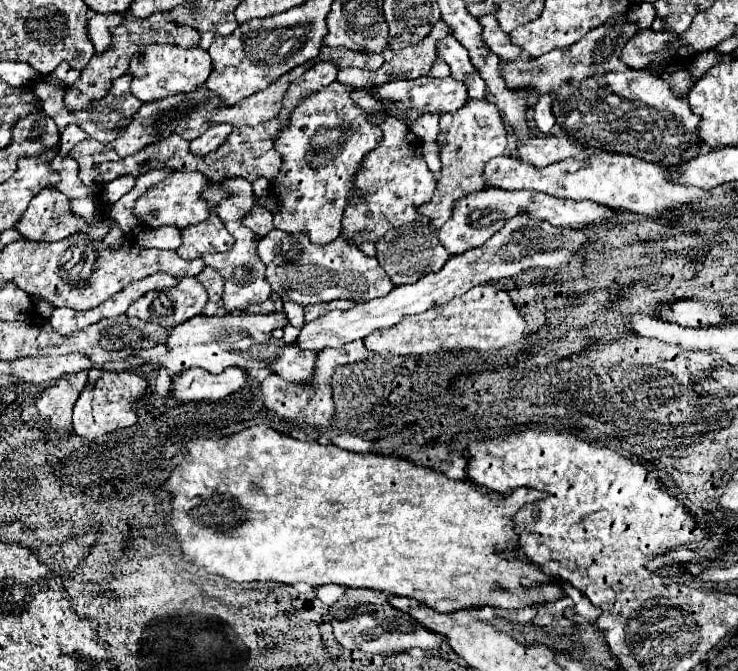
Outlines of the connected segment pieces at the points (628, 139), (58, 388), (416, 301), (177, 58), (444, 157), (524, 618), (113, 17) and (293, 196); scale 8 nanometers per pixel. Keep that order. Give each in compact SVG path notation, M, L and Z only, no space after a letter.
M611 17L607 25L591 29L581 41L567 49L555 49L539 59L503 63L501 75L507 89L527 89L539 95L553 95L551 111L557 125L575 143L643 157L653 163L677 165L695 157L695 149L701 145L697 127L701 117L689 109L687 99L677 99L669 85L649 71L627 69L619 61L623 45L633 37L637 27L627 17Z
M79 371L65 375L57 383L45 387L39 399L35 401L41 417L53 427L71 429L73 405L77 403L85 383L87 383L87 371Z
M529 217L511 219L505 223L505 227L499 233L495 233L495 237L491 237L479 249L471 249L467 253L451 257L439 273L427 273L417 283L395 287L385 297L379 297L367 303L357 303L349 311L329 311L327 315L311 323L305 323L297 343L301 349L321 351L327 347L341 347L343 343L365 339L375 329L397 325L401 317L417 315L417 313L427 311L433 305L447 303L453 297L463 295L475 285L497 281L503 277L515 277L521 271L531 269L531 267L555 269L559 265L565 265L569 263L569 257L583 245L583 241L585 241L585 229L569 229L569 227L561 229L561 227L547 225L543 221L531 221Z
M147 45L141 47L129 63L127 75L131 77L131 95L139 101L155 101L177 93L191 93L199 85L203 85L211 73L211 57L207 51L199 49L175 49L173 45Z
M469 99L457 113L445 113L439 121L439 159L441 159L441 175L437 177L437 189L431 201L417 207L417 213L429 217L431 225L437 229L453 215L455 201L473 193L487 189L487 181L483 179L485 163L491 157L503 155L507 147L507 131L501 121L501 113L493 103Z
M523 607L517 611L505 611L505 617L511 621L517 621L517 623L529 623L535 617L535 613L537 613L535 607Z
M95 13L89 19L89 37L97 49L97 53L103 53L103 49L107 49L107 45L111 43L111 31L109 27L119 25L121 15L119 13Z
M335 81L327 89L323 89L323 93L313 93L311 97L307 97L307 101L301 101L289 121L289 127L283 129L283 133L279 133L279 141L275 141L275 149L283 155L279 177L271 181L271 195L279 207L275 215L275 227L289 233L307 231L309 239L319 245L331 243L341 235L343 211L349 203L349 197L357 193L353 179L359 173L367 153L377 149L383 139L381 129L369 121L369 111L363 111L355 105L355 101L351 99L351 91L353 87Z

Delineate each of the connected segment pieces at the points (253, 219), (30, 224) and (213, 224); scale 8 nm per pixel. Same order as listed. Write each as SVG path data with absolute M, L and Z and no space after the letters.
M253 207L251 215L245 217L243 221L253 233L257 233L259 237L265 237L271 229L273 229L273 217L269 211L265 211L263 207Z
M54 188L43 189L35 195L17 221L19 233L31 241L59 241L71 233L87 231L91 225L79 219L69 208L69 199Z
M215 185L203 191L203 199L209 203L209 217L199 225L181 229L183 243L176 252L183 259L191 261L205 253L221 253L233 247L233 237L217 215L217 203L223 197L227 197L227 191Z

